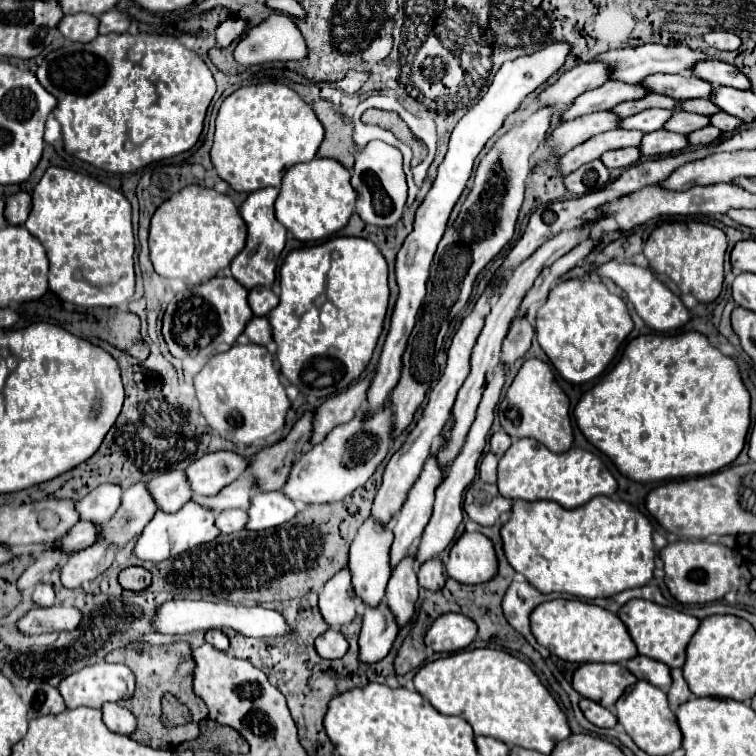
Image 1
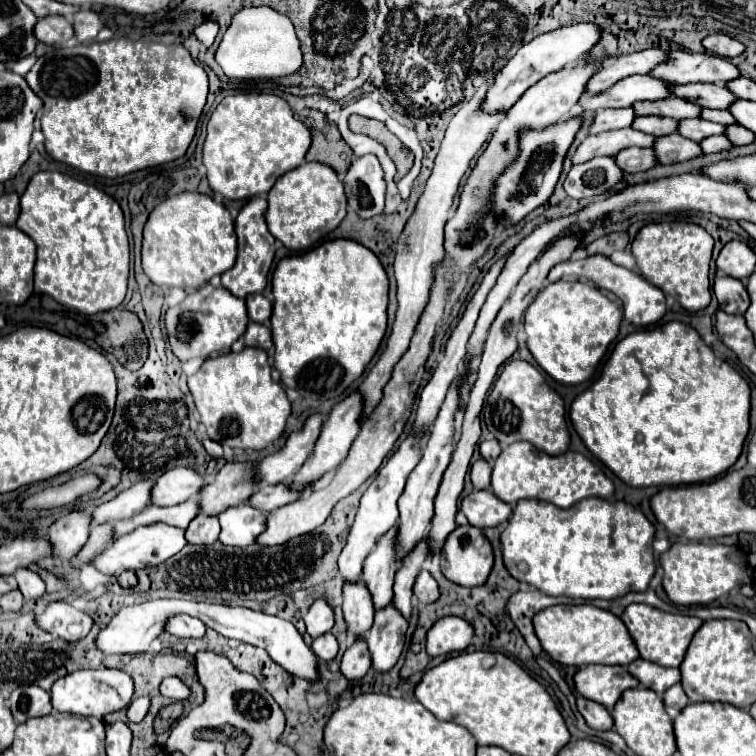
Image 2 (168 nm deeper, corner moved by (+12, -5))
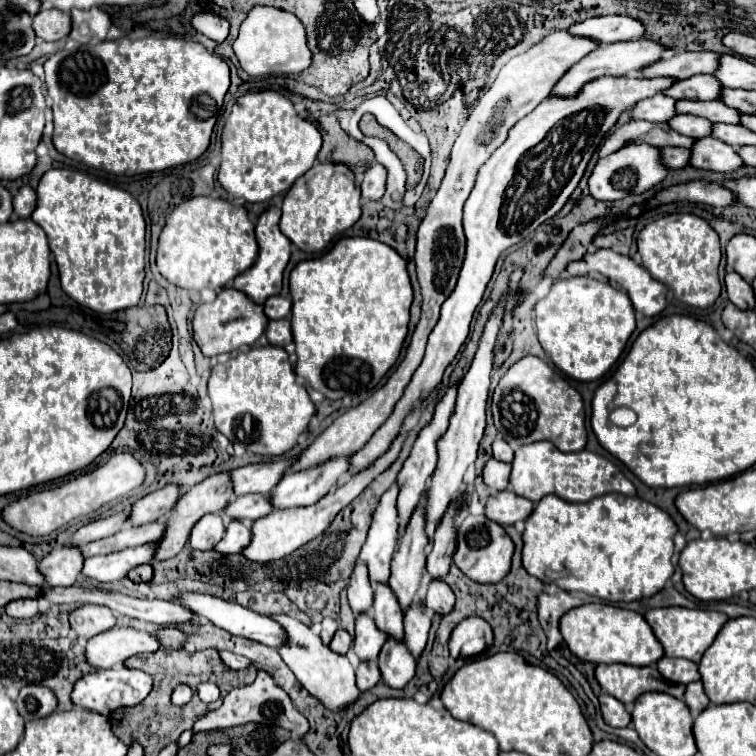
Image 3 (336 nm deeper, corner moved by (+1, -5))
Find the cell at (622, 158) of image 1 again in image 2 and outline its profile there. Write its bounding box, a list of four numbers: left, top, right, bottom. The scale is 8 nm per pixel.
[614,148,656,172]

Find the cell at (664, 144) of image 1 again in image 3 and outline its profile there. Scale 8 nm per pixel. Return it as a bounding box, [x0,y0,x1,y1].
[691,138,743,172]

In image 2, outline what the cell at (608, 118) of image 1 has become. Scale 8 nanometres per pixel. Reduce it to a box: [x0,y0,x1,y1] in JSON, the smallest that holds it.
[590,108,634,134]

